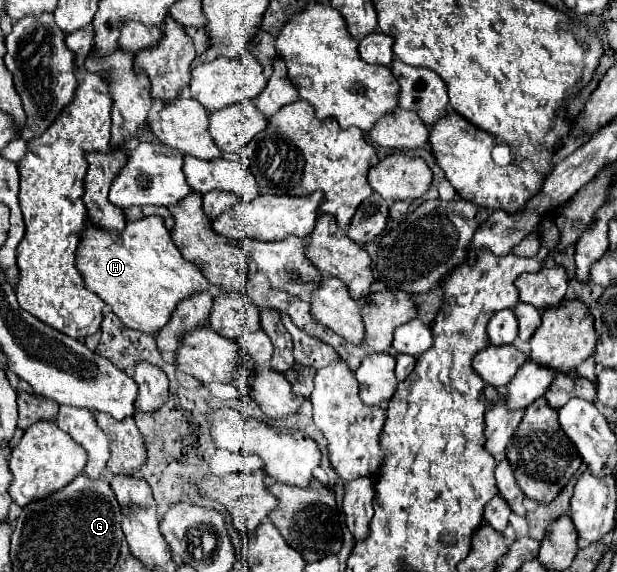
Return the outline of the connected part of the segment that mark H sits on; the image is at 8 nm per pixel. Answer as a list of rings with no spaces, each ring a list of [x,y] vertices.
[[[155,215],[143,217],[135,223],[127,223],[127,227],[121,233],[95,229],[91,227],[91,223],[87,223],[87,229],[83,231],[83,243],[79,245],[77,269],[83,273],[87,289],[97,293],[107,305],[111,305],[113,313],[121,319],[123,325],[127,325],[129,329],[139,329],[141,333],[151,333],[151,335],[157,335],[157,331],[161,331],[169,323],[177,305],[189,299],[191,295],[201,291],[211,291],[213,297],[219,295],[219,287],[207,281],[205,273],[199,269],[195,261],[187,261],[181,255],[177,245],[171,241],[171,233],[163,225],[163,219]]]

